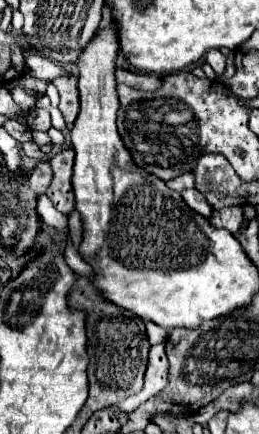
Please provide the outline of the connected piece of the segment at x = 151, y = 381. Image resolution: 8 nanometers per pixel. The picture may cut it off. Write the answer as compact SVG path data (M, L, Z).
M154 345L150 349L150 359L148 359L148 369L144 377L144 386L138 395L132 395L118 403L122 411L134 411L138 405L142 405L146 399L162 391L168 383L168 355L166 355L166 345Z

